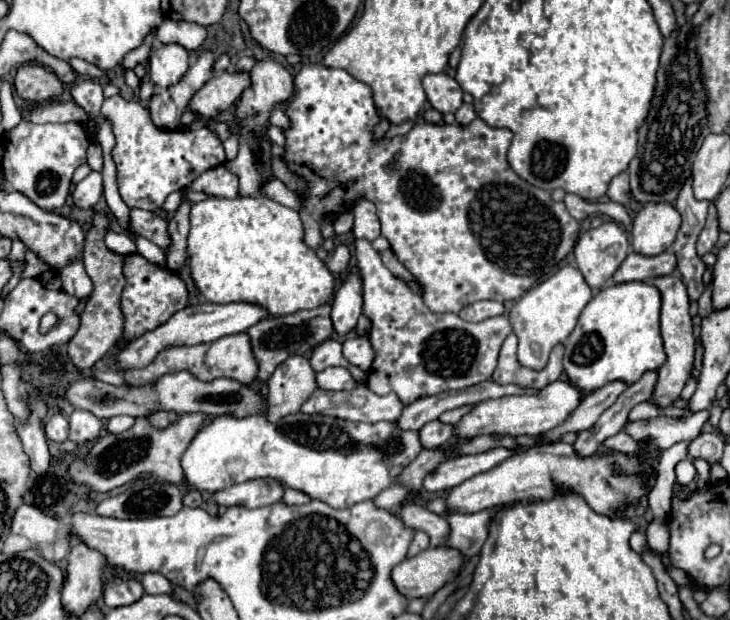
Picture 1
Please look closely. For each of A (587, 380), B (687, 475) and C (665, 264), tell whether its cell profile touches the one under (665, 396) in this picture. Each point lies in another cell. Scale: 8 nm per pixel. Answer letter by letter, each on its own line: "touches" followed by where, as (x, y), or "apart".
A: touches (659, 322)
B: apart
C: touches (663, 275)

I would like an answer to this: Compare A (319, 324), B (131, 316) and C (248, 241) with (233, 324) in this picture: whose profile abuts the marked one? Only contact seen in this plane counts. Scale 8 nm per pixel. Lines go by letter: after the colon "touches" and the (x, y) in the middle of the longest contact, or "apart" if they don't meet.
A: touches (257, 323)
B: touches (156, 326)
C: touches (238, 302)

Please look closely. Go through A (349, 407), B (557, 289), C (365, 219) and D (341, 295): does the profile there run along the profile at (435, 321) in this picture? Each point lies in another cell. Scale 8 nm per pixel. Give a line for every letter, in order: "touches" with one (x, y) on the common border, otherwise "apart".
A: touches (386, 394)
B: touches (509, 322)
C: touches (363, 238)
D: touches (361, 287)

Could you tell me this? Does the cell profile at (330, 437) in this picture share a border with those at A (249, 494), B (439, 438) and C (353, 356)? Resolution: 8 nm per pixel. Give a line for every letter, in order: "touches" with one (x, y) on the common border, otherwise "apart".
A: touches (251, 479)
B: touches (420, 440)
C: apart

